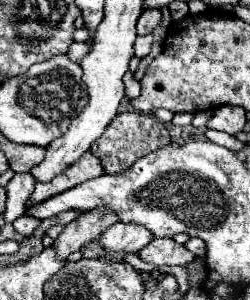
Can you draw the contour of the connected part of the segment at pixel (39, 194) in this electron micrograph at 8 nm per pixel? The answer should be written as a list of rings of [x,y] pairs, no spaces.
[[[85,152],[71,168],[67,168],[67,172],[61,172],[53,182],[37,184],[27,206],[35,204],[35,202],[43,202],[43,200],[47,200],[55,194],[61,194],[69,188],[75,188],[77,184],[81,184],[85,180],[91,180],[91,178],[97,178],[97,176],[103,176],[103,174],[105,174],[105,170],[103,170],[99,158],[93,156],[91,152]]]

